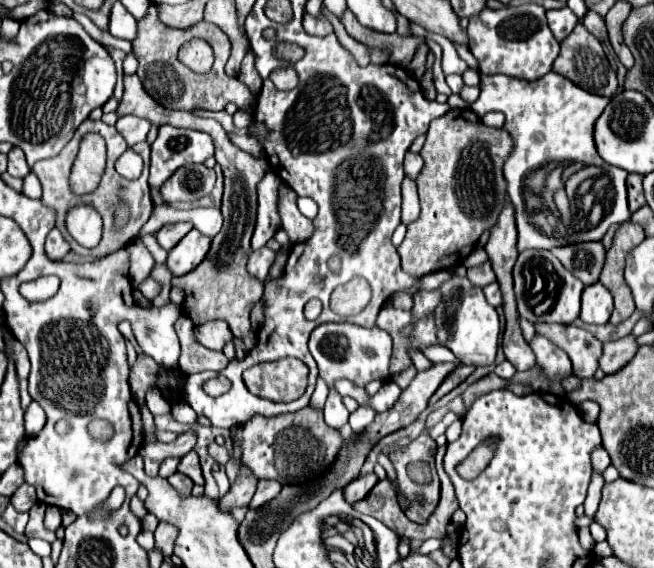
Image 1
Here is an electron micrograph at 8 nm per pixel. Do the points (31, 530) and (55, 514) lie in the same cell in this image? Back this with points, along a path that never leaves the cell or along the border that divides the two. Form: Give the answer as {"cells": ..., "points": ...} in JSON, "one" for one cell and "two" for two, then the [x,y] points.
{"cells":"two","points":[[47,505],[47,508],[45,509],[44,524],[46,525],[46,528],[55,531]]}

